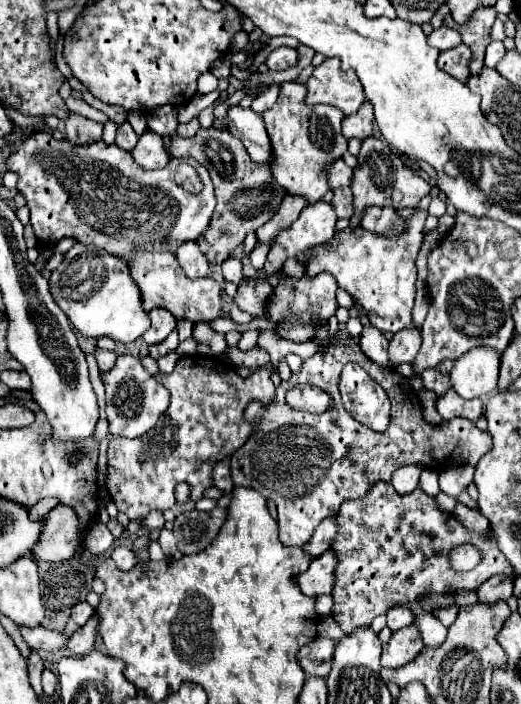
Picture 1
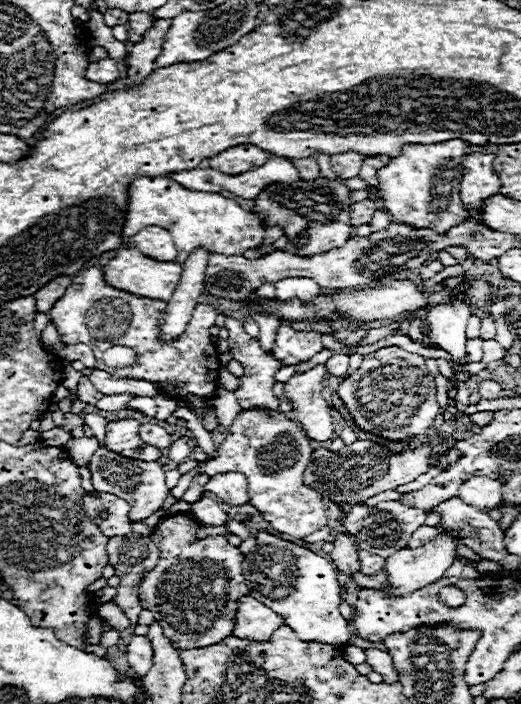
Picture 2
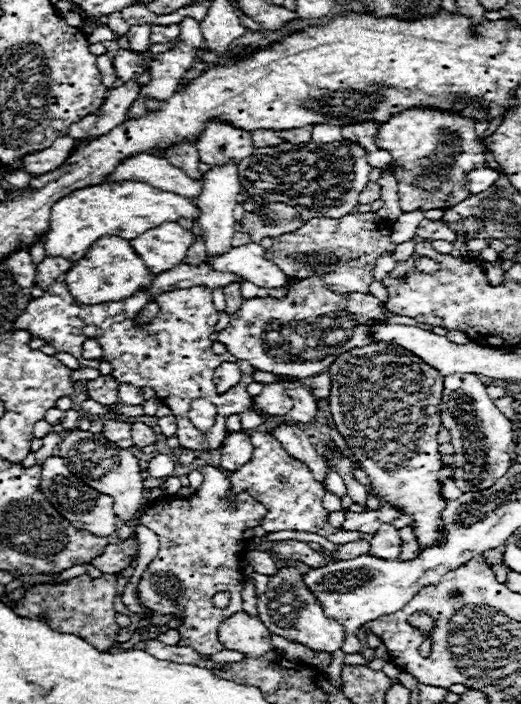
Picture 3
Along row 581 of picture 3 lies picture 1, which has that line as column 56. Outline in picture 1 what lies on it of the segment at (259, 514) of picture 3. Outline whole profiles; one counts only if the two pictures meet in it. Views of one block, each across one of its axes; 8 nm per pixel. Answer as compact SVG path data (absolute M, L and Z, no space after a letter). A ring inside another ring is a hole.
M34 132L24 136L22 144L12 150L6 160L6 168L18 174L16 190L24 194L26 206L30 208L30 224L42 246L52 246L64 236L74 236L82 244L92 244L96 248L104 248L120 260L130 260L140 252L176 252L180 244L188 240L198 240L200 234L206 232L210 224L210 216L216 206L214 188L208 170L196 160L170 160L170 164L162 170L144 170L138 166L130 152L120 150L116 144L106 146L102 140L76 146L68 140L54 140L48 132ZM180 162L188 162L196 168L204 188L198 194L186 192L180 188L174 178L174 168Z

